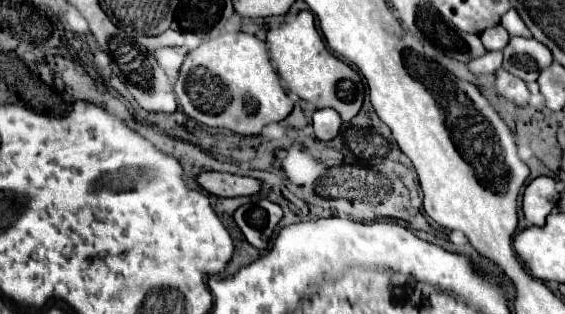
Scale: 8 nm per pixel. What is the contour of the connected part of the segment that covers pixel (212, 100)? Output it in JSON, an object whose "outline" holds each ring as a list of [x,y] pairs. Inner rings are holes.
{"outline":[[[242,31],[224,33],[190,51],[180,75],[184,75],[184,91],[194,105],[194,109],[184,109],[184,113],[208,127],[222,127],[240,135],[258,135],[268,123],[286,119],[294,107],[280,87],[264,43]]]}

